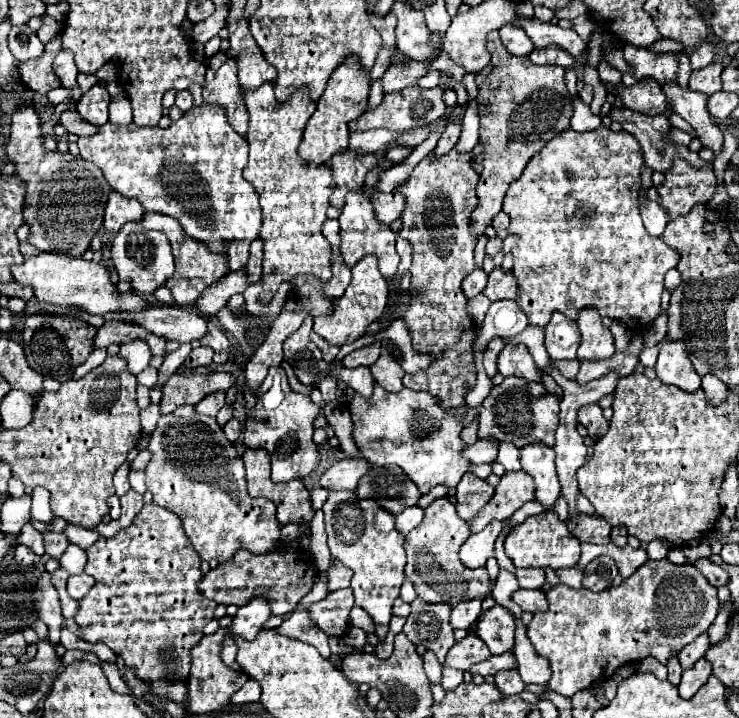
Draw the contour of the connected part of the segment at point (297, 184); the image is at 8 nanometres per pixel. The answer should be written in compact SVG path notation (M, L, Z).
M298 88L284 104L278 104L274 100L272 104L256 104L256 90L244 92L244 102L250 114L248 134L246 140L250 144L250 160L244 168L244 178L254 186L254 190L260 194L260 208L262 208L262 230L260 238L264 240L264 262L262 262L262 282L264 292L260 294L260 302L270 302L276 294L278 286L286 280L292 280L296 274L312 274L320 280L330 280L330 248L328 240L322 234L322 224L326 222L326 210L330 206L330 194L334 192L332 184L332 170L328 164L320 166L308 166L298 156L298 146L302 142L302 132L308 122L308 118L316 110L316 102L310 98L308 88Z

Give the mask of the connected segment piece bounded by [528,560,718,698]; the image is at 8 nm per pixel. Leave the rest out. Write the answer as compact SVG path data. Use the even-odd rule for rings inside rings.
M648 560L620 586L604 592L592 592L588 588L574 590L566 584L556 584L546 592L546 598L550 610L534 614L528 626L528 638L536 652L548 658L552 666L548 686L566 698L574 696L578 690L590 688L592 682L610 678L626 662L638 662L646 656L654 656L666 664L672 654L678 654L698 634L706 632L718 614L716 588L712 588L692 564L670 564L666 560Z

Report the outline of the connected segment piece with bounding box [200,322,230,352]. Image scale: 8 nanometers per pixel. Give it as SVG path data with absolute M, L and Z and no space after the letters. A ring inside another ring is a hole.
M212 322L208 324L208 330L210 330L210 334L208 334L206 338L202 338L202 340L200 340L200 342L202 342L202 346L212 348L214 352L228 352L228 350L230 350L230 340L226 338L224 330L222 330L222 328L218 328L218 326L214 326Z

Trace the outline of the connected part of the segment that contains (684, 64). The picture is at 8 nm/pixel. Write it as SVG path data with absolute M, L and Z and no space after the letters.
M680 52L680 66L678 66L678 84L682 84L682 88L688 88L688 78L692 74L692 68L690 68L690 60L684 52Z

